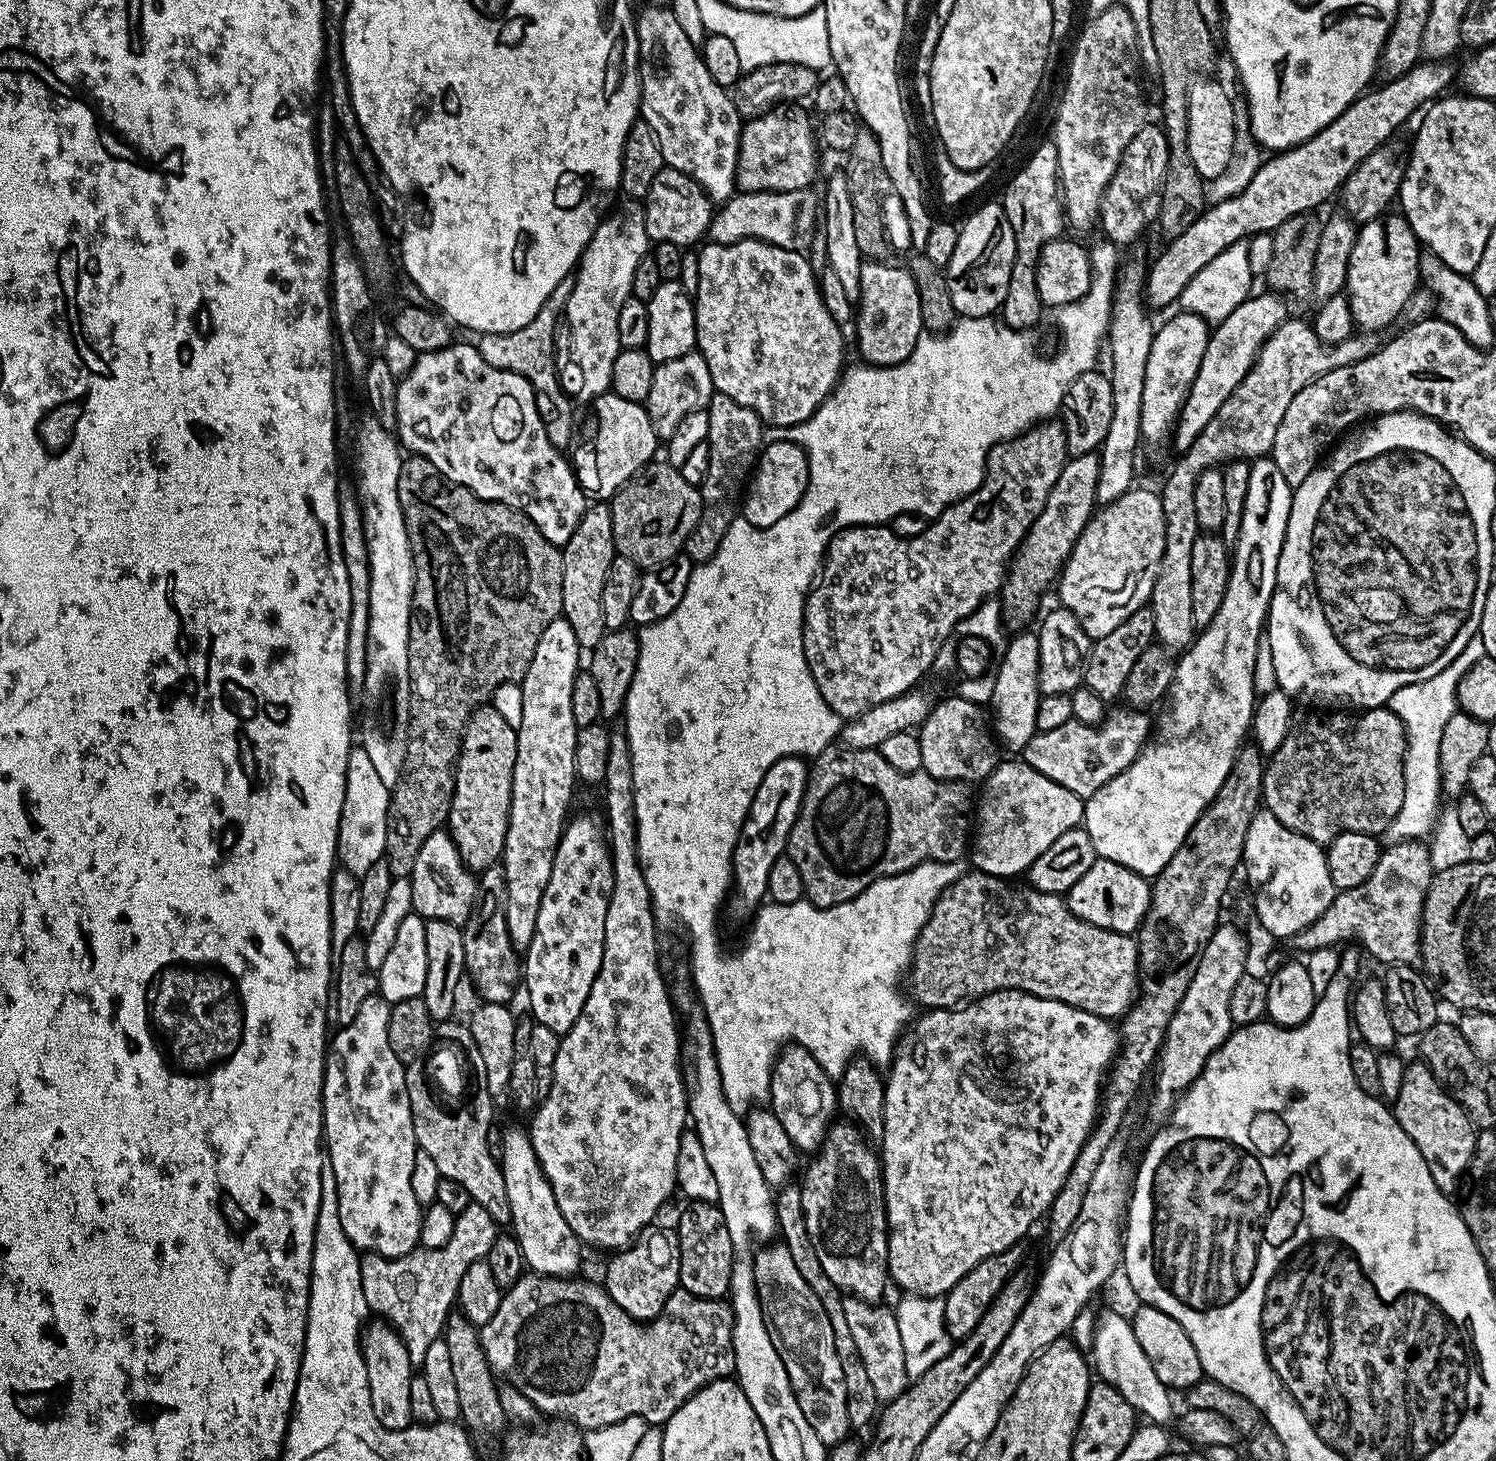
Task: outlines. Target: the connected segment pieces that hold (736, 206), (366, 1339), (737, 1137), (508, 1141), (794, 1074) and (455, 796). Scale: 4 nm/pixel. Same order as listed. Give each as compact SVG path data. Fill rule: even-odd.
M805 190L803 192L742 192L737 191L733 196L731 196L728 200L723 201L715 209L712 224L709 225L707 230L707 235L711 237L713 241L717 244L733 244L734 242L738 242L739 240L761 240L762 242L766 242L767 244L773 244L774 246L778 246L779 248L785 248L786 250L794 250L795 252L807 249L809 247L810 241L814 235L814 229L812 227L817 227L818 224L818 204L812 201L811 191Z
M380 1318L373 1319L371 1322L365 1323L362 1329L360 1353L364 1355L366 1362L366 1378L370 1382L370 1402L374 1406L374 1414L378 1418L378 1422L382 1422L384 1428L395 1432L409 1427L413 1423L410 1414L410 1382L414 1375L414 1365L402 1338L391 1324Z
M687 983L684 984L674 988L674 1007L683 1019L684 1016L688 1019L688 1032L686 1028L686 1039L682 1044L682 1056L686 1061L683 1073L688 1093L688 1115L691 1123L696 1123L695 1134L702 1142L706 1162L718 1182L718 1203L726 1218L726 1230L730 1230L734 1250L744 1254L752 1240L771 1241L777 1231L774 1192L762 1178L754 1150L750 1150L747 1123L732 1109L724 1094L708 1018L695 991Z
M508 1128L504 1132L504 1149L499 1149L498 1163L506 1182L506 1198L510 1198L511 1235L515 1236L518 1246L522 1246L522 1258L531 1271L540 1276L575 1277L580 1268L580 1248L582 1242L570 1230L566 1218L562 1218L562 1210L558 1210L558 1202L554 1202L554 1190L550 1190L550 1182L534 1154L531 1135L520 1128Z
M789 1042L781 1048L776 1065L772 1067L768 1100L770 1110L778 1122L782 1122L782 1130L790 1134L790 1142L800 1154L815 1153L838 1116L838 1088L833 1077L818 1066L818 1062L801 1044Z
M491 703L480 705L464 725L460 757L454 765L456 781L452 787L452 808L446 821L447 831L464 863L473 873L500 864L510 822L510 800L514 786L514 762L518 758L516 729L498 714Z

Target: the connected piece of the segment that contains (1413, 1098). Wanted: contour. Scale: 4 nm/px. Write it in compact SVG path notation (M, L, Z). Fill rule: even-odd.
M1422 1062L1415 1063L1409 1063L1404 1070L1402 1090L1398 1090L1398 1098L1394 1102L1396 1121L1400 1123L1402 1130L1406 1130L1406 1134L1410 1134L1410 1138L1414 1138L1414 1146L1422 1150L1422 1158L1426 1158L1426 1166L1430 1166L1430 1174L1438 1190L1442 1190L1445 1194L1452 1194L1455 1188L1457 1191L1472 1157L1477 1129L1469 1120L1468 1115L1464 1113L1461 1104L1436 1081L1432 1071Z

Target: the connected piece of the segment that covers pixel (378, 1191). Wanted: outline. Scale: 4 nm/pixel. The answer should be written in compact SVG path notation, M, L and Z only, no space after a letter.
M378 994L366 998L354 1014L354 1022L343 1025L339 1029L340 1033L331 1037L328 1050L324 1058L324 1134L323 1143L326 1145L326 1160L332 1165L334 1170L334 1182L338 1186L338 1218L342 1218L342 1230L346 1230L346 1238L361 1253L377 1252L379 1256L409 1256L415 1252L420 1243L420 1218L422 1206L418 1198L414 1198L414 1189L410 1187L410 1174L414 1174L414 1158L418 1151L416 1139L414 1138L414 1122L412 1121L412 1111L410 1110L410 1098L406 1094L406 1078L404 1077L405 1064L390 1050L390 1038L388 1037L388 1027L390 1026L390 1010L392 1005L387 1004Z

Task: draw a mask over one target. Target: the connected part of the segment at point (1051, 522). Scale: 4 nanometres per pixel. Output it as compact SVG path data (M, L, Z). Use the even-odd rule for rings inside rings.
M1096 452L1074 456L1065 461L1062 474L1058 474L1058 482L1054 482L1054 490L1046 498L1046 506L1042 506L1042 514L1034 518L1034 522L1024 535L1024 540L1012 557L1004 577L1004 587L998 593L1000 616L1012 630L1020 630L1037 615L1036 607L1040 604L1040 594L1050 580L1057 579L1064 561L1072 552L1074 542L1082 534L1082 530L1097 511L1100 458Z

